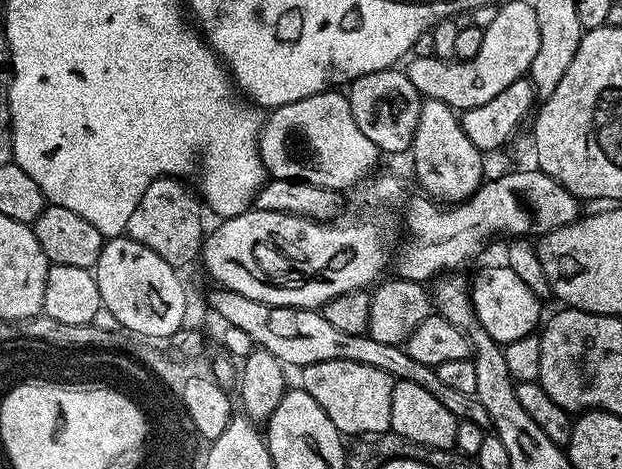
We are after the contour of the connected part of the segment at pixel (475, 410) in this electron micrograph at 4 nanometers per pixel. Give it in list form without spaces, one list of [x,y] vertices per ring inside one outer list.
[[[214,288],[209,297],[209,305],[222,317],[225,325],[240,327],[251,335],[254,346],[271,351],[286,367],[304,367],[311,363],[323,363],[327,359],[347,359],[351,363],[367,363],[367,367],[379,367],[379,371],[387,371],[394,379],[419,383],[426,391],[431,391],[451,415],[463,421],[470,421],[480,429],[490,428],[489,416],[483,403],[479,403],[476,395],[462,395],[439,380],[436,368],[432,365],[418,363],[411,359],[409,352],[400,345],[379,343],[365,333],[348,334],[339,331],[339,327],[327,323],[324,312],[315,309],[296,309],[290,305],[268,305],[259,299],[247,299],[247,295],[239,295],[230,289]]]

